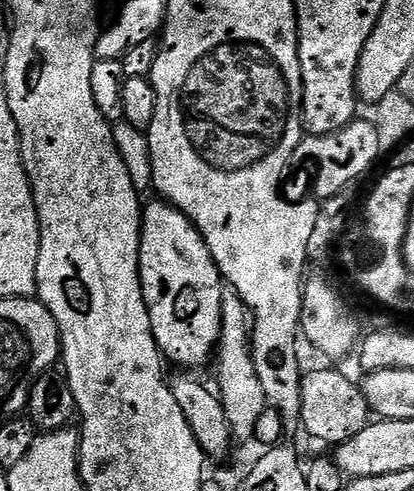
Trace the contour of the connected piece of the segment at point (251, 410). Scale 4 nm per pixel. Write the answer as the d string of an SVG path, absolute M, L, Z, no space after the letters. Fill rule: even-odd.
M229 288L222 291L222 327L216 347L216 362L218 358L218 386L217 393L222 400L222 407L226 413L226 419L230 425L230 433L233 441L246 442L254 434L254 429L258 426L258 421L262 418L262 413L267 413L268 403L264 396L264 388L260 385L260 376L256 376L254 367L254 351L252 349L252 314L246 309L244 300L234 290Z

